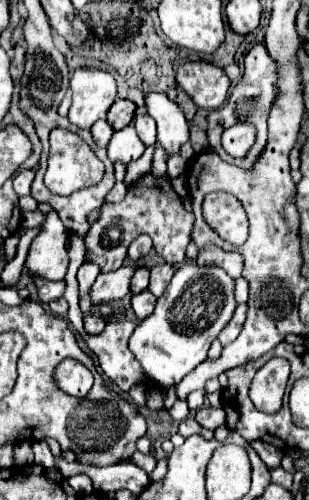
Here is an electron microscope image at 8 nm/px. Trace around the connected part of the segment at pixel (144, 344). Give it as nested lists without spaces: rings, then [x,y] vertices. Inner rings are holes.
[[[194,261],[178,267],[164,295],[158,299],[154,313],[138,323],[128,343],[130,351],[140,361],[148,381],[154,383],[154,389],[178,385],[180,377],[188,375],[206,359],[210,343],[232,319],[232,313],[236,309],[232,291],[234,279],[220,267],[198,267]]]

